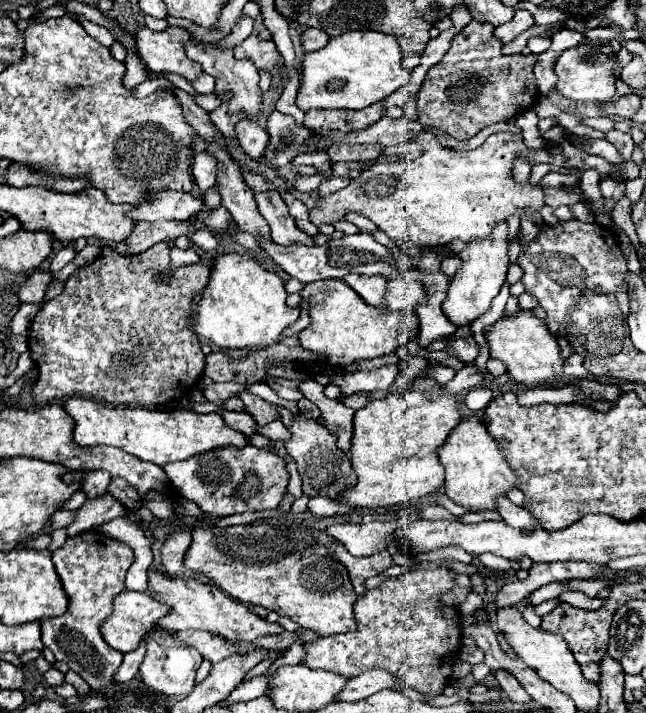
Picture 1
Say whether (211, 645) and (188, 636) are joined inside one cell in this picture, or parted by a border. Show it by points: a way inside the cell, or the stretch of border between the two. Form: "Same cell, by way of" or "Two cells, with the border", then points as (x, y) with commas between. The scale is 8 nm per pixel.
Same cell, by way of (200, 645)

